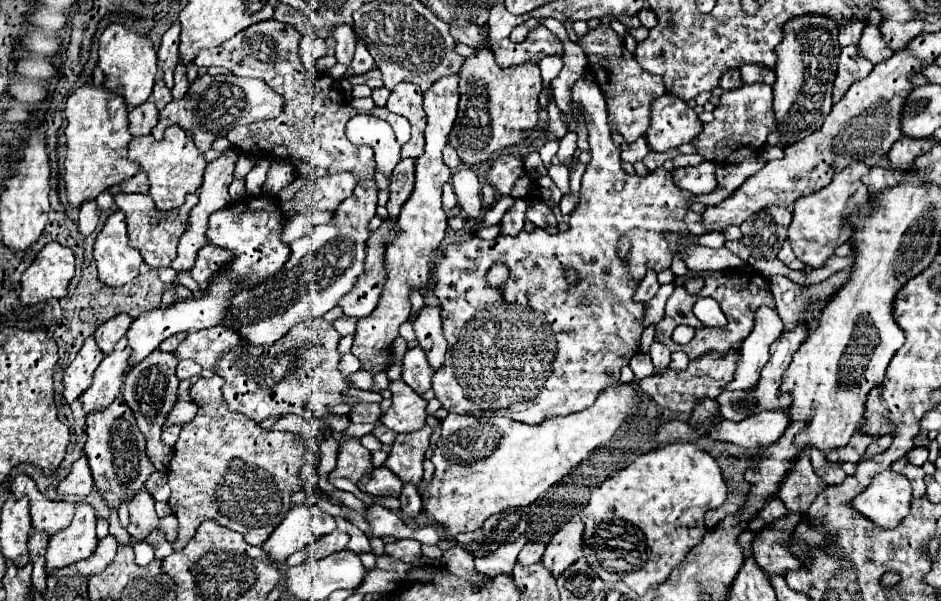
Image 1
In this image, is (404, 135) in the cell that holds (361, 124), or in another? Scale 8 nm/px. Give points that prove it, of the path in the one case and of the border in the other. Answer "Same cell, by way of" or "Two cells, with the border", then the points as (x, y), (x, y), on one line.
Two cells, with the border (369, 113), (374, 117), (387, 121), (393, 127), (398, 143), (400, 143), (401, 146)

